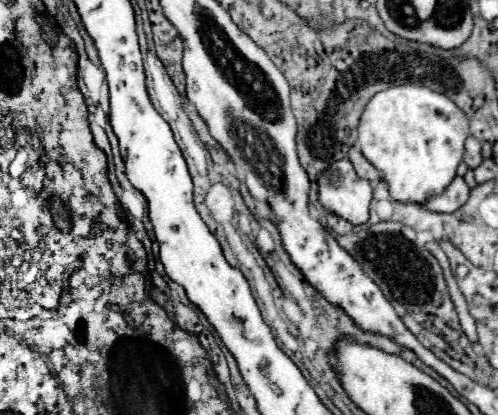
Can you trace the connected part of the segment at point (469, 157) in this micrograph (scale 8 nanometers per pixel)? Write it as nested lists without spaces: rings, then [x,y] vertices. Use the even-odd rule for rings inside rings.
[[[468,136],[468,138],[466,138],[466,144],[464,144],[464,162],[466,162],[468,168],[472,168],[472,170],[482,162],[480,148],[482,148],[482,144],[480,144],[474,136]]]

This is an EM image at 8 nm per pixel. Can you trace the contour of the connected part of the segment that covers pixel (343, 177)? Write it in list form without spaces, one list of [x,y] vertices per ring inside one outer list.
[[[350,160],[334,162],[318,180],[320,202],[328,212],[338,214],[350,224],[366,224],[370,218],[372,186],[360,178]]]

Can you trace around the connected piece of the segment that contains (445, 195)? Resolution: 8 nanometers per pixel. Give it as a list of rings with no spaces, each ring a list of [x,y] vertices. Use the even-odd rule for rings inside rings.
[[[456,176],[450,182],[450,186],[446,188],[446,192],[442,192],[438,196],[432,196],[426,202],[426,208],[432,210],[432,212],[454,212],[468,200],[468,196],[470,196],[468,184],[464,182],[464,178]]]

